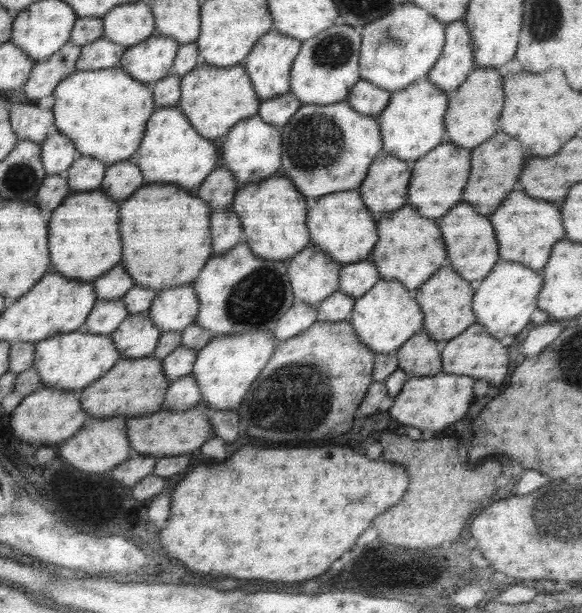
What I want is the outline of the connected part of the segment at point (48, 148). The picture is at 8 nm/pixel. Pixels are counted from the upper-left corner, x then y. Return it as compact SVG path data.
M59 131L45 138L40 145L40 157L47 176L64 175L79 157L75 144Z

